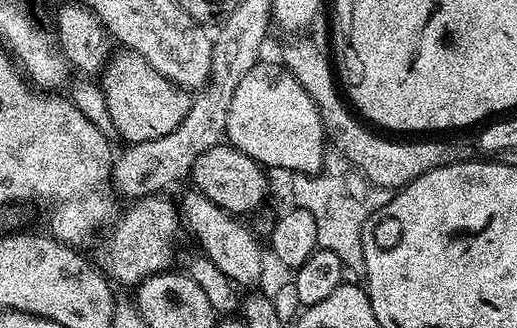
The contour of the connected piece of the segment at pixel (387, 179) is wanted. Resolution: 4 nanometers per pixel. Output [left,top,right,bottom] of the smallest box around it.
[280,40,464,190]

